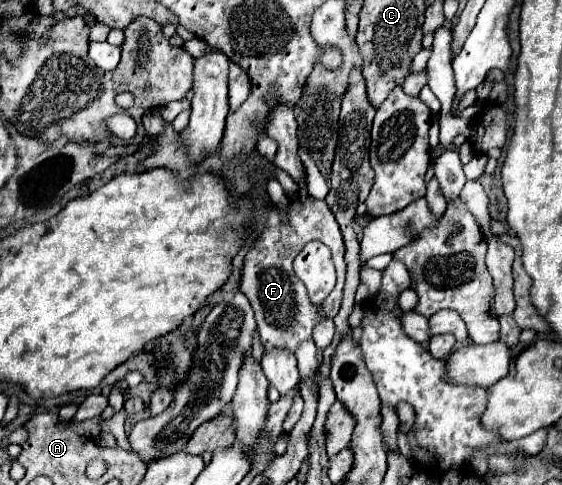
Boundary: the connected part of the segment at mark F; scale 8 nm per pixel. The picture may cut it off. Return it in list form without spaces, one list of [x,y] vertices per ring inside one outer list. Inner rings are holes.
[[[312,196],[290,200],[284,222],[282,222],[280,210],[276,206],[270,208],[270,212],[266,216],[266,226],[264,226],[260,238],[256,240],[256,244],[248,250],[248,254],[244,258],[242,282],[240,282],[240,292],[244,292],[248,296],[252,308],[254,308],[264,350],[286,348],[286,350],[294,352],[302,340],[312,338],[312,328],[318,320],[318,308],[312,306],[306,286],[296,278],[296,274],[292,270],[294,258],[300,254],[300,250],[310,240],[320,240],[332,250],[332,260],[334,260],[336,274],[338,274],[336,288],[324,300],[322,310],[326,312],[328,318],[334,318],[340,310],[344,274],[346,274],[344,242],[342,242],[342,234],[336,224],[336,218],[334,218],[332,210],[328,208],[328,204],[324,200],[316,200]]]

